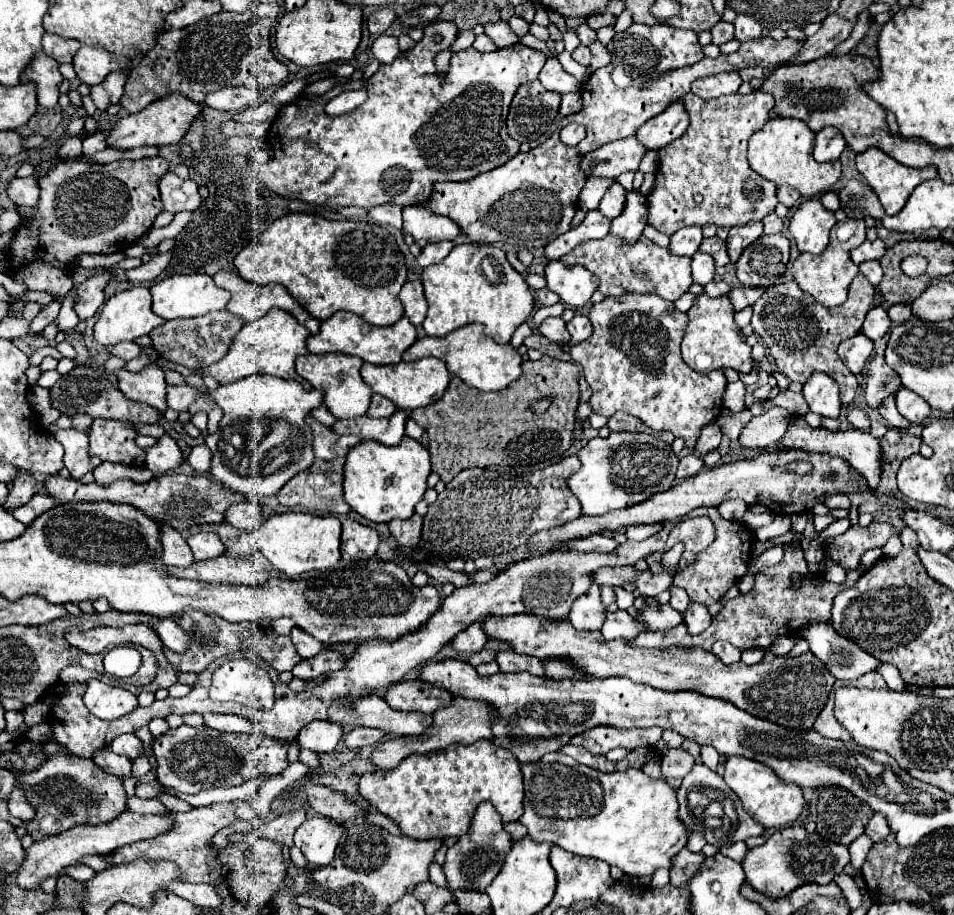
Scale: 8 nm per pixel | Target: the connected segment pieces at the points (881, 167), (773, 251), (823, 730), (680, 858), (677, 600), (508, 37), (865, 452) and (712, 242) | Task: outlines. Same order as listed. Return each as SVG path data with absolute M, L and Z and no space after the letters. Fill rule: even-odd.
M868 148L866 152L858 154L856 156L856 168L866 178L868 186L876 192L876 196L878 196L882 208L886 210L886 214L898 214L904 208L908 196L912 194L912 190L918 184L922 184L928 178L936 178L938 176L938 172L936 172L934 166L926 166L926 168L920 168L920 170L908 168L908 166L896 162L894 158L890 158L888 154L884 154L880 148Z
M784 234L760 236L744 248L736 262L736 276L742 286L768 288L782 278L790 256L790 240Z
M832 691L829 694L829 698L827 700L826 706L824 706L824 710L820 712L820 716L818 716L818 720L816 720L816 724L814 724L814 730L816 732L820 732L824 738L834 738L834 740L850 740L850 732L845 728L842 728L842 724L834 718L834 701L835 694Z
M684 848L678 856L674 856L674 866L670 870L670 884L672 886L686 886L688 880L696 874L696 868L700 868L700 864L704 864L706 856L700 854L692 854L688 848Z
M672 584L668 590L670 590L670 606L672 606L674 610L678 610L678 612L686 612L686 608L688 608L688 604L690 604L688 594L686 594L682 588L674 586L674 584Z
M498 20L498 22L490 22L490 24L484 24L484 30L486 30L484 34L486 34L488 38L492 38L494 44L496 44L498 48L518 44L518 36L512 34L510 28L508 28L508 24L502 22L502 20Z
M794 416L784 438L780 440L784 450L808 450L808 452L828 452L832 456L840 456L844 458L852 468L856 468L856 472L864 474L866 480L866 488L872 492L876 488L876 484L880 484L880 472L882 472L882 452L880 452L880 440L864 434L860 430L846 430L846 432L832 432L826 428L810 428L800 416Z
M718 236L702 240L700 252L710 254L710 256L716 260L716 266L726 266L726 264L730 262L730 260L728 260L728 252L726 252L726 242L720 240Z

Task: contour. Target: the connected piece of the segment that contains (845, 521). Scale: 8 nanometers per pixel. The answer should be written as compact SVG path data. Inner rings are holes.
M849 518L837 519L837 521L830 524L825 530L820 532L820 540L824 542L826 538L834 537L844 533L850 527Z

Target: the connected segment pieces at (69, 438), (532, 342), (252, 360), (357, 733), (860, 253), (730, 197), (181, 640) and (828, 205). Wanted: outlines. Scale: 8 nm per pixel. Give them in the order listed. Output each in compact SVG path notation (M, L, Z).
M68 428L68 430L58 430L56 440L64 446L66 454L64 454L64 464L70 470L72 478L82 478L86 472L93 471L90 466L90 456L88 456L89 438L86 432Z
M526 338L524 340L524 346L526 348L536 348L540 350L542 354L548 354L552 358L560 358L560 360L570 360L570 354L566 354L562 348L558 352L558 346L554 342L550 342L548 338Z
M272 308L272 312L268 312L266 316L262 316L260 320L254 320L250 324L244 324L242 330L238 332L238 336L232 340L230 350L226 352L226 356L222 360L218 360L216 364L210 364L206 368L200 370L190 370L186 366L180 364L172 364L166 362L164 358L160 358L156 354L156 350L150 348L142 348L142 354L146 354L156 366L164 368L164 370L174 370L180 372L182 376L190 376L190 374L200 374L200 376L212 376L218 384L232 384L240 378L248 378L252 374L270 374L270 376L278 376L284 380L296 380L300 382L304 388L312 388L304 378L300 378L294 370L294 360L300 354L308 354L306 348L306 338L310 336L310 332L298 322L294 320L292 314L280 310L280 308Z
M354 728L346 738L344 744L348 748L362 748L362 746L374 746L378 744L386 734L376 728Z
M876 238L874 242L864 242L864 244L860 244L858 248L854 248L852 252L850 252L850 258L856 262L856 264L860 264L860 262L864 262L864 260L878 260L882 254L886 252L886 246L884 246L884 242L880 240L880 238Z
M752 90L748 96L730 94L702 100L688 92L682 100L690 114L690 126L678 140L658 152L660 166L656 186L648 196L648 224L670 236L690 224L732 228L752 220L760 222L766 214L774 212L778 204L776 186L756 174L746 160L750 136L770 120L774 108L772 94Z
M158 620L154 626L154 632L160 636L162 644L174 652L186 652L188 650L188 636L182 632L182 628L174 620Z
M824 192L824 194L820 196L820 202L824 204L826 210L832 210L832 212L836 212L836 210L840 208L840 198L838 198L836 192Z

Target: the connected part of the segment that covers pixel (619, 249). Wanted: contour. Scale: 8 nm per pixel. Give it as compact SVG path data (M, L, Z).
M608 234L606 238L578 244L572 252L568 252L568 256L562 256L560 260L564 264L580 264L588 268L594 276L598 276L600 280L598 290L604 296L622 296L626 292L636 292L636 294L658 294L670 302L676 302L692 286L690 258L672 256L668 248L660 248L644 236L640 236L636 244L628 246L620 238Z

